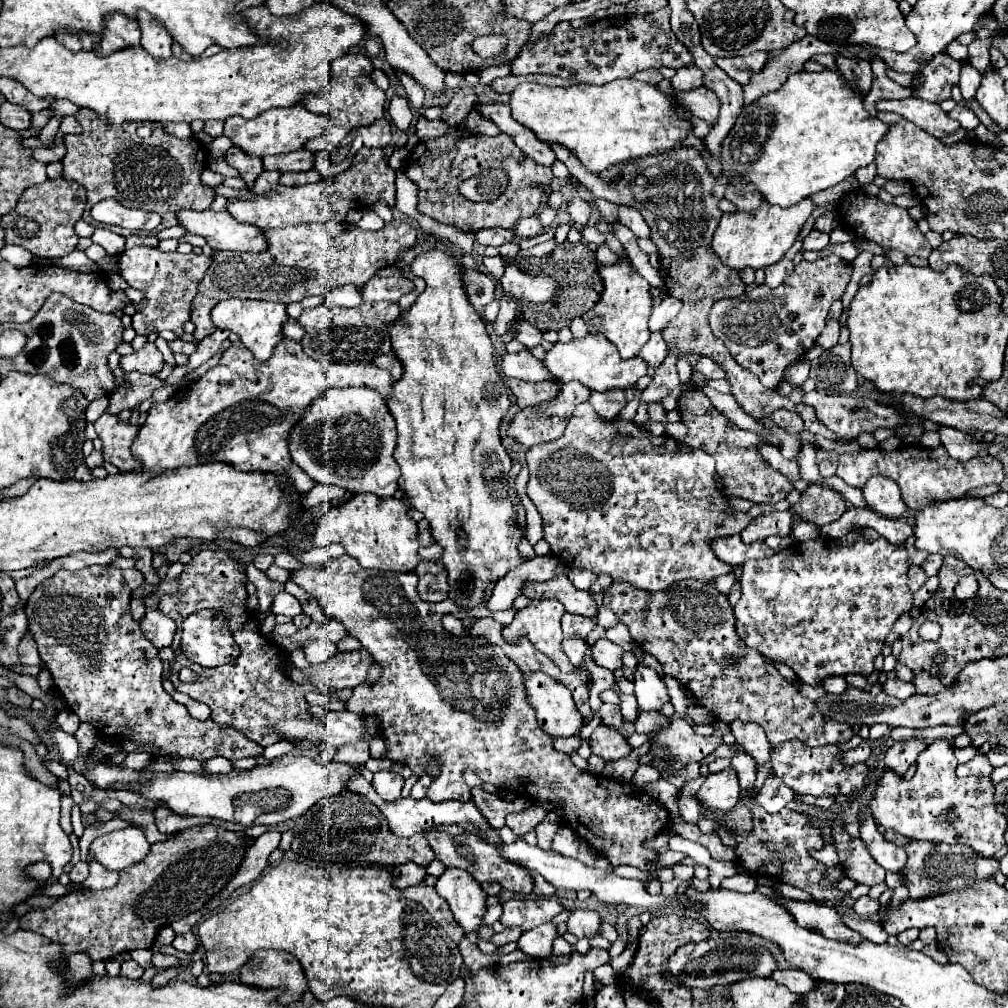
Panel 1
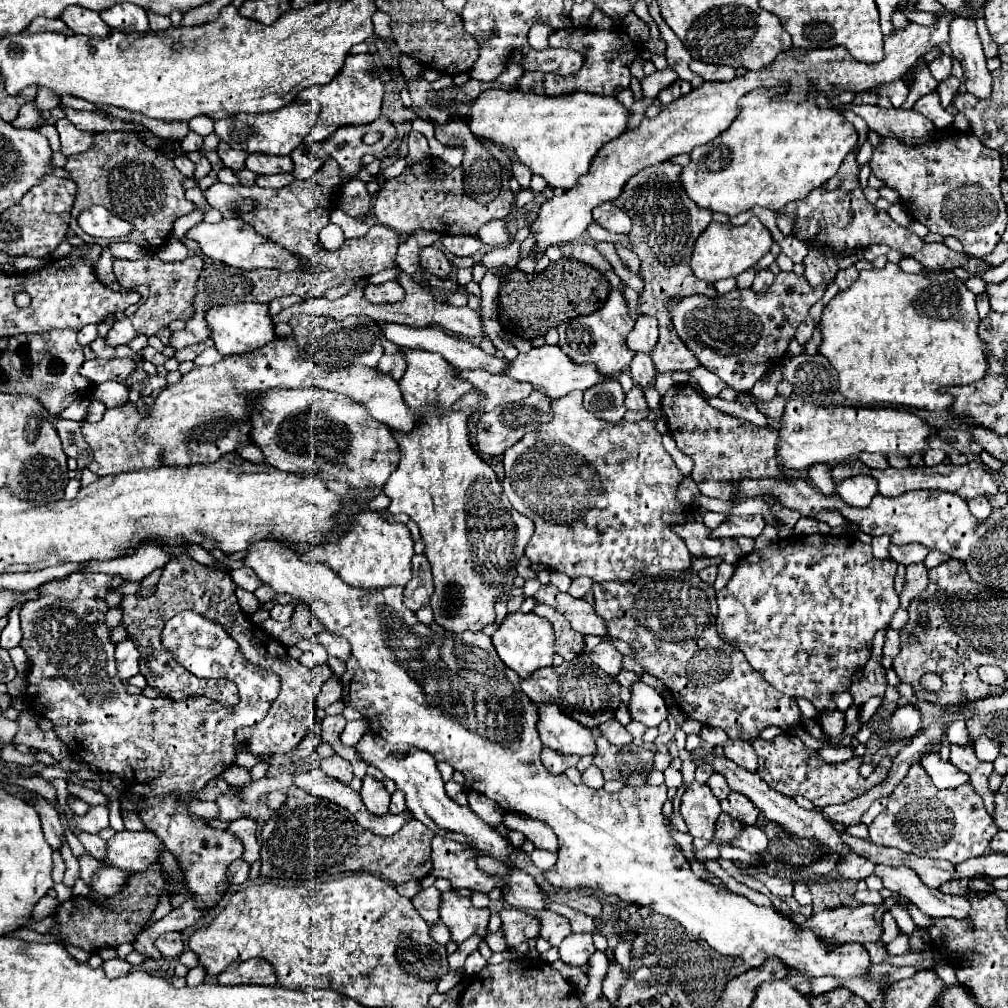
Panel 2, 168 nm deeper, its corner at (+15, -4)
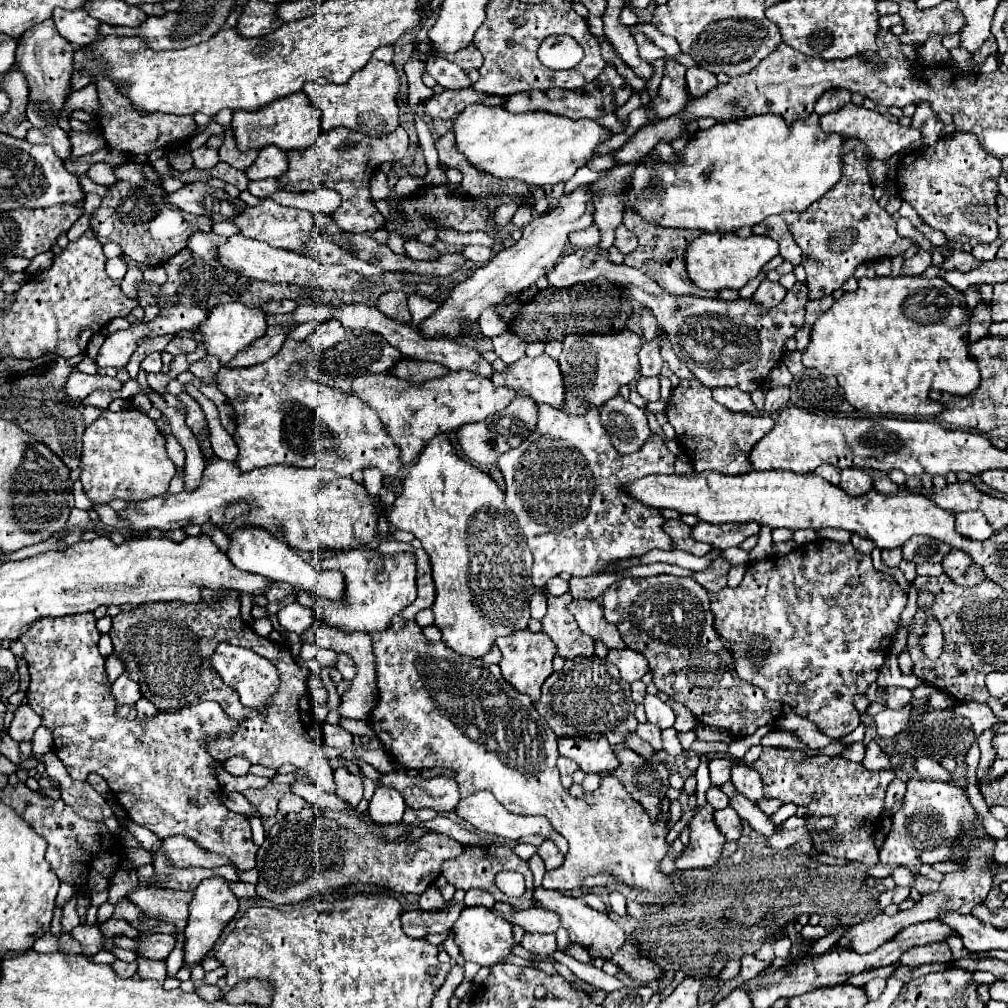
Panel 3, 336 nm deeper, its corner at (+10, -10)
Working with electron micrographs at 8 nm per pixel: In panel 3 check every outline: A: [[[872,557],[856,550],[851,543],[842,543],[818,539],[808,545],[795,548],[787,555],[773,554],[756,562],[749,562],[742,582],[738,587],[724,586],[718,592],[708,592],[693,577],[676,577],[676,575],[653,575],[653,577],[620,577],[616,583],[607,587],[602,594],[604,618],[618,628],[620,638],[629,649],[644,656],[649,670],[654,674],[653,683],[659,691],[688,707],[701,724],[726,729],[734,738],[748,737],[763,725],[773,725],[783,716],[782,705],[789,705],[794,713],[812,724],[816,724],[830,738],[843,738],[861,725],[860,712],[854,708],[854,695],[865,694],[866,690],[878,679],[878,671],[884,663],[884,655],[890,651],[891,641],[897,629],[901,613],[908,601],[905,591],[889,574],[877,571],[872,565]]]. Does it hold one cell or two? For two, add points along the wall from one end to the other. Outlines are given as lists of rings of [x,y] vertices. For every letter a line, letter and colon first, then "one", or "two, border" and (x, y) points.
A: two, border (709, 592), (713, 628), (729, 651), (735, 672), (756, 685), (767, 698), (783, 703)

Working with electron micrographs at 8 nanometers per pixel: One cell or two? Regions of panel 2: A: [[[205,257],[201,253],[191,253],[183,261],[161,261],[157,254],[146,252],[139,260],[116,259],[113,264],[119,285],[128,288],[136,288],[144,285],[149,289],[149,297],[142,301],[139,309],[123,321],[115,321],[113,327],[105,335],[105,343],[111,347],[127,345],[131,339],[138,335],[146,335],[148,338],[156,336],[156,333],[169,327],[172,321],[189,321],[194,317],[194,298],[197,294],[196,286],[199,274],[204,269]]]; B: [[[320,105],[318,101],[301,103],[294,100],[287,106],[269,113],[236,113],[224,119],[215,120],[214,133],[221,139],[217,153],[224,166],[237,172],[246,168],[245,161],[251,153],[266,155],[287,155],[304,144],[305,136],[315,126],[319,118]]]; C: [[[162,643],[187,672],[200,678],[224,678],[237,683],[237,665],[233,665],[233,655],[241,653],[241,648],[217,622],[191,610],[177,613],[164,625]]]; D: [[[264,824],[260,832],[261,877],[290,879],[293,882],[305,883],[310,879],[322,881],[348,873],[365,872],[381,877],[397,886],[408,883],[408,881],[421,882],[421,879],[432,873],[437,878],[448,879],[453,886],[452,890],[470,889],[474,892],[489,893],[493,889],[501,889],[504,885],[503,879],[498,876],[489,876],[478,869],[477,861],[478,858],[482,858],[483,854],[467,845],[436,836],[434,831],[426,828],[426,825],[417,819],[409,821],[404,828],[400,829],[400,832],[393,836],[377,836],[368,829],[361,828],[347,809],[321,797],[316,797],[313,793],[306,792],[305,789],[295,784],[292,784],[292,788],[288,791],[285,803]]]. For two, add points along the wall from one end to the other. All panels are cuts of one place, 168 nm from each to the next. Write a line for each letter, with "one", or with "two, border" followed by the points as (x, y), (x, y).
A: one
B: two, border (220, 141), (224, 140), (233, 148), (250, 153)
C: one
D: two, border (436, 836), (431, 841), (431, 872)

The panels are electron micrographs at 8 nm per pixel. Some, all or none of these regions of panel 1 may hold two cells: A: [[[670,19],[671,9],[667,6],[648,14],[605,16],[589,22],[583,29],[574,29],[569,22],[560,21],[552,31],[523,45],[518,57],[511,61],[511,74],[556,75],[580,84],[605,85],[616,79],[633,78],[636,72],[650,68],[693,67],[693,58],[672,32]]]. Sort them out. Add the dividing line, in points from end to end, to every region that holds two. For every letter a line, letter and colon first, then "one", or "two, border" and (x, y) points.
A: one

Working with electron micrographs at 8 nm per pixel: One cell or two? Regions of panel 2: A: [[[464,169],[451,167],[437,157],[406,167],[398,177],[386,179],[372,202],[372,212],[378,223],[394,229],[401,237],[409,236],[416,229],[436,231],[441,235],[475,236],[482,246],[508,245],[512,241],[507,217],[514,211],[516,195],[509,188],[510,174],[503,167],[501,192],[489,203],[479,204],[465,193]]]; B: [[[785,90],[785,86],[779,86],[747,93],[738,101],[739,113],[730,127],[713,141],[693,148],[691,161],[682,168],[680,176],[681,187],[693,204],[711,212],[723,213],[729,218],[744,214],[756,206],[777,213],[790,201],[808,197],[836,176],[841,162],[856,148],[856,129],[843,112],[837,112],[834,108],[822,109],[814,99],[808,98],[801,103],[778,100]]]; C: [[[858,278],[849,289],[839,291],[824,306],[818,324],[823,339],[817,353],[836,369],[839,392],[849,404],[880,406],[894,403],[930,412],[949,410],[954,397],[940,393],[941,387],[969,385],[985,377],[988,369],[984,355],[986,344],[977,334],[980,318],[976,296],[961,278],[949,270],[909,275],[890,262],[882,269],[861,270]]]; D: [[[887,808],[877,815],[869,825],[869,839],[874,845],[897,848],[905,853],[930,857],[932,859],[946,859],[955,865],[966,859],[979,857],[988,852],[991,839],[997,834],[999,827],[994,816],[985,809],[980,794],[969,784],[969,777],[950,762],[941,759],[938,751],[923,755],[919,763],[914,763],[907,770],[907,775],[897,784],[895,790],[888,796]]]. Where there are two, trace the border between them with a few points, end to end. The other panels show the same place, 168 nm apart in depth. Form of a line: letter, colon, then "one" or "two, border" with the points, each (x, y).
A: two, border (505, 220), (489, 220), (473, 235)
B: one
C: one
D: two, border (918, 763), (932, 782), (939, 788), (956, 787), (968, 782)

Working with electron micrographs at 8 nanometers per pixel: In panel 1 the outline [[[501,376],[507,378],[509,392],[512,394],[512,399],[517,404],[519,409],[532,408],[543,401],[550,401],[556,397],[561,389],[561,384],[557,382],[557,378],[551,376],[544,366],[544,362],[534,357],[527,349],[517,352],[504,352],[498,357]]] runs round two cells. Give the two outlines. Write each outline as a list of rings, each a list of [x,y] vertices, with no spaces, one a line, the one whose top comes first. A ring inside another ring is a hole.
[[[527,349],[517,352],[504,352],[498,357],[501,376],[509,379],[539,383],[542,381],[555,381],[557,378],[551,376],[544,366],[544,362],[534,357]]]
[[[509,378],[507,384],[512,399],[521,410],[552,400],[561,389],[561,384],[552,380],[530,383]]]

